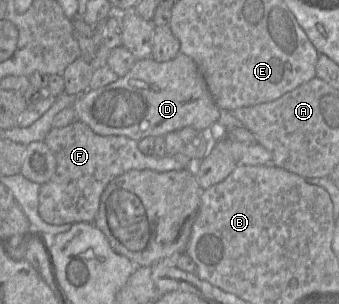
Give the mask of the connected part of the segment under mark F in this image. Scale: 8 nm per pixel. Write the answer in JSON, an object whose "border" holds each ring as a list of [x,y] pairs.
{"border":[[[79,120],[62,128],[52,128],[44,138],[44,142],[56,158],[56,171],[53,177],[40,187],[38,212],[41,218],[51,225],[94,223],[99,211],[101,195],[106,186],[127,171],[154,170],[165,172],[193,167],[191,159],[186,156],[156,157],[145,155],[140,151],[138,141],[126,136],[98,135],[87,124]]]}

